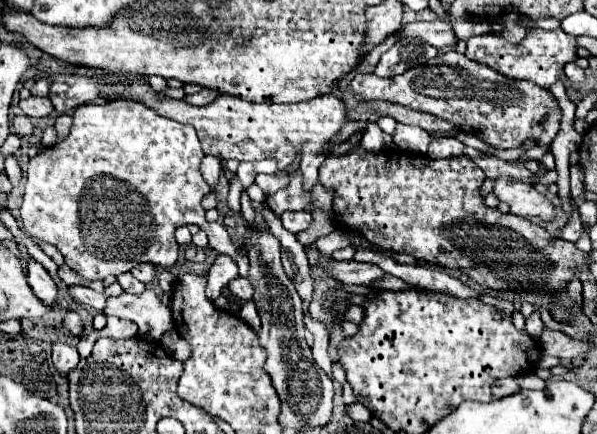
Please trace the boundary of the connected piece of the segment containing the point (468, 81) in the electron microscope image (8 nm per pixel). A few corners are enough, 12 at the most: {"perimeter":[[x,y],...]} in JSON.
{"perimeter":[[455,50],[391,80],[357,74],[331,154],[385,100],[495,148],[549,152],[559,102]]}

